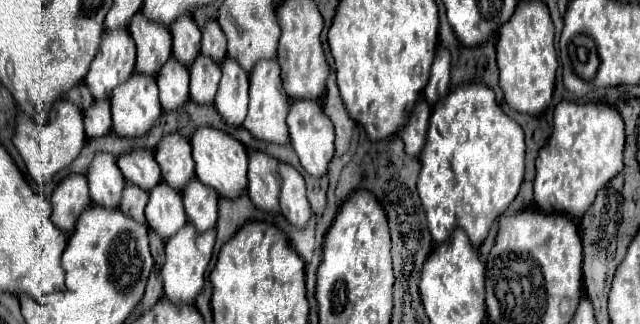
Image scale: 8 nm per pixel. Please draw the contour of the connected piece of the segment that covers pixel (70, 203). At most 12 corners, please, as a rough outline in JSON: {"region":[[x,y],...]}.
{"region":[[81,174],[65,178],[51,196],[51,220],[67,234],[91,204]]}

